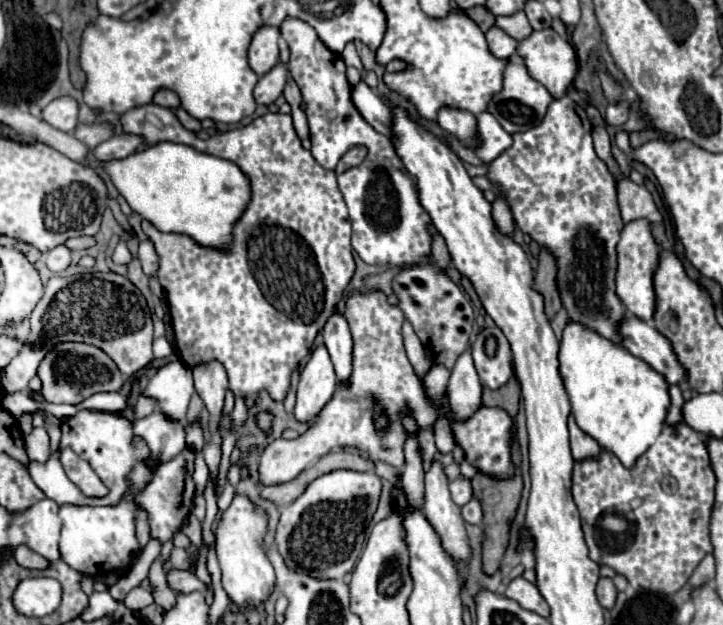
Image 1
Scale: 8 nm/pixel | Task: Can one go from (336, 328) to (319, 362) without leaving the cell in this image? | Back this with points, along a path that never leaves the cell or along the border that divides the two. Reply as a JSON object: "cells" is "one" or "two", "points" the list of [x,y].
{"cells":"two","points":[[325,345],[325,348],[327,348],[329,356],[331,357],[331,362],[333,363],[333,366],[335,366],[335,374],[338,385]]}

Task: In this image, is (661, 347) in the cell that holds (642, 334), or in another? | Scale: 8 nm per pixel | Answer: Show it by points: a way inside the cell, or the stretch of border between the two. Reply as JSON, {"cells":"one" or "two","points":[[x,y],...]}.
{"cells":"one","points":[[652,340]]}

